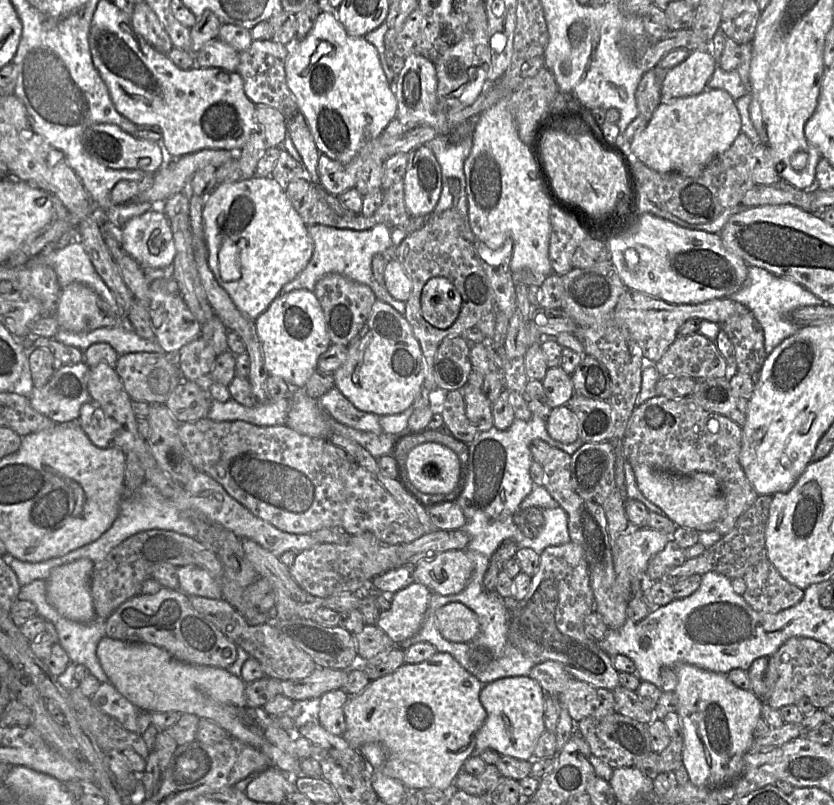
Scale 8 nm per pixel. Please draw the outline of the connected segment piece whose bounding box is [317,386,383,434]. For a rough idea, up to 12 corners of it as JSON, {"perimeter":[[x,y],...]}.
{"perimeter":[[335,386],[317,400],[341,424],[376,434],[378,415],[357,409]]}

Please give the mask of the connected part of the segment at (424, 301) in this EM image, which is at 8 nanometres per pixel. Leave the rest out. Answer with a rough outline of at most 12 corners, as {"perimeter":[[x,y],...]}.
{"perimeter":[[445,277],[421,292],[421,313],[438,329],[450,327],[461,295]]}

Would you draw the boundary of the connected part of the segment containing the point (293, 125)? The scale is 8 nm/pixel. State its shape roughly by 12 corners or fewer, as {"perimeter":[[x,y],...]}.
{"perimeter":[[302,114],[287,123],[287,133],[319,185],[321,153]]}

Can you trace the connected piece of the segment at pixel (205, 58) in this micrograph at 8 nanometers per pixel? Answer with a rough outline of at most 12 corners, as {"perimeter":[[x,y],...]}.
{"perimeter":[[217,38],[195,54],[195,67],[236,72],[240,53]]}

